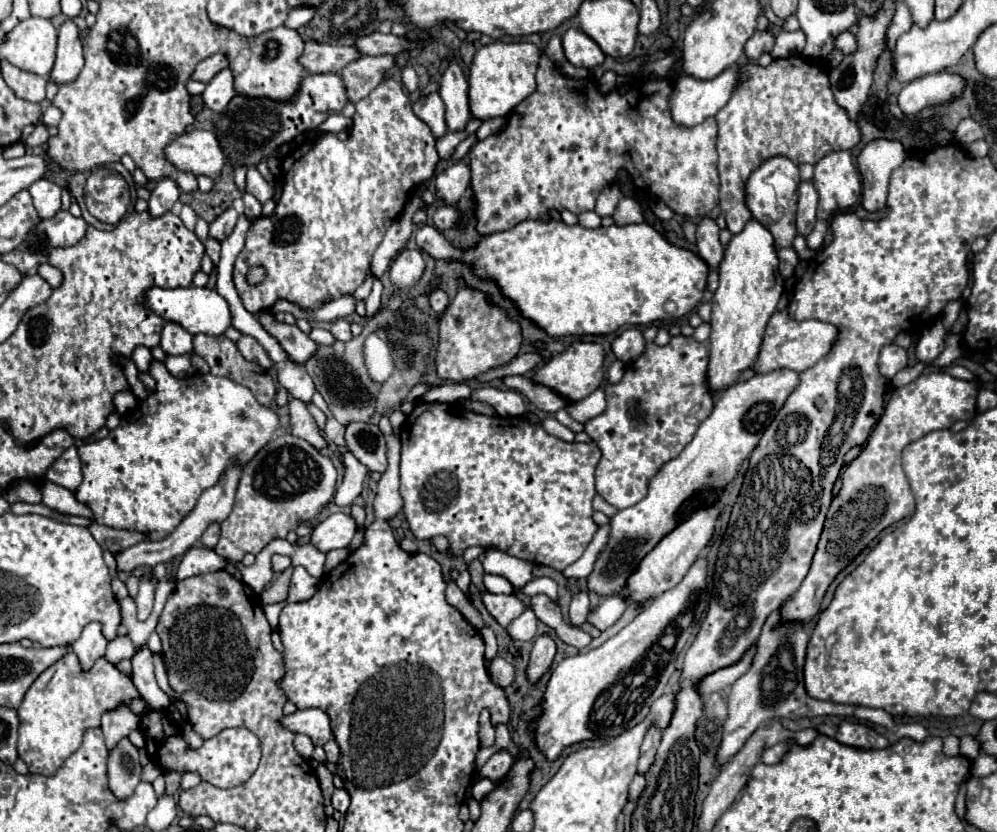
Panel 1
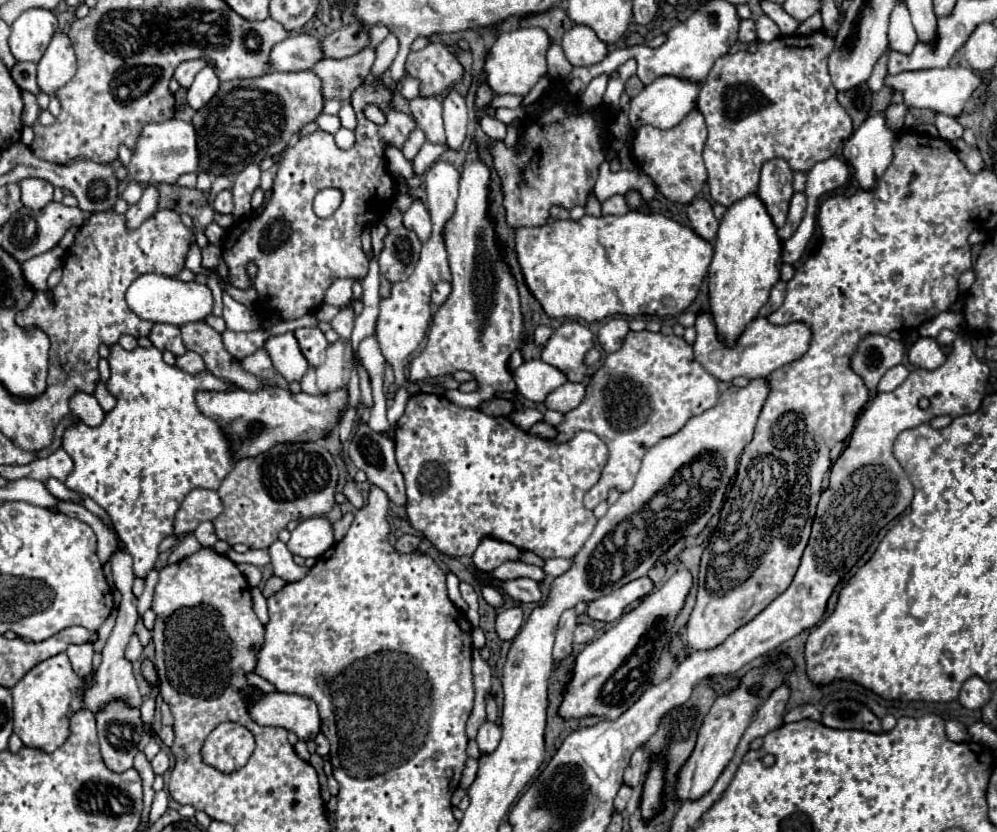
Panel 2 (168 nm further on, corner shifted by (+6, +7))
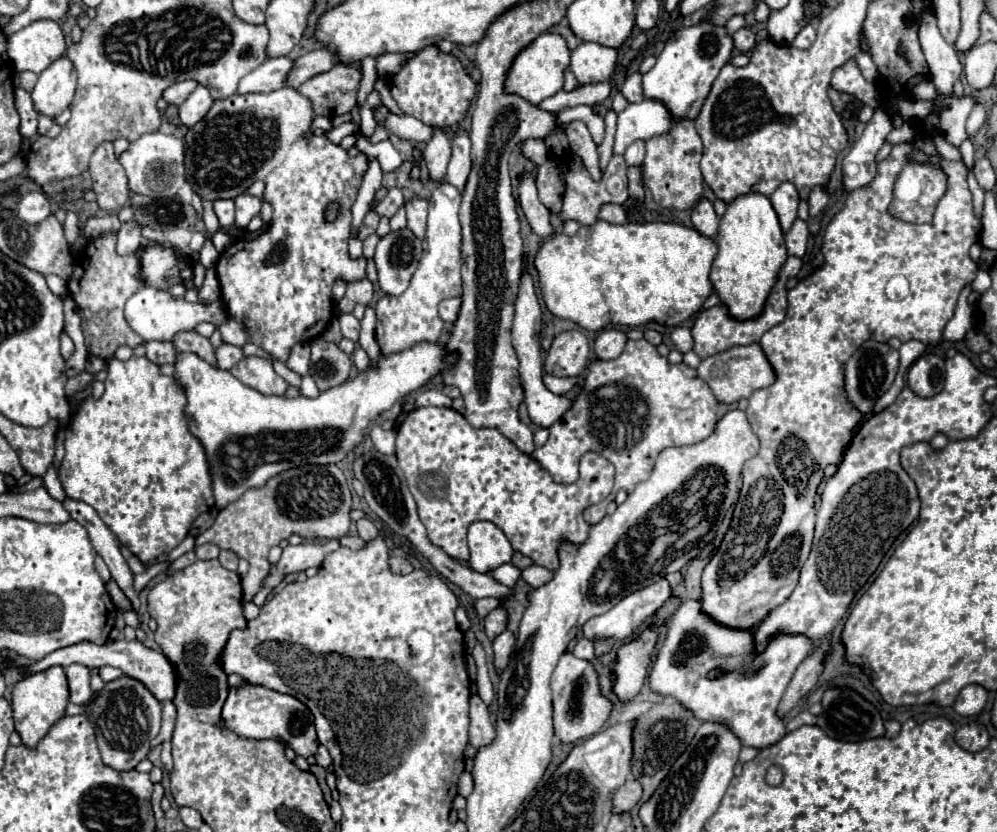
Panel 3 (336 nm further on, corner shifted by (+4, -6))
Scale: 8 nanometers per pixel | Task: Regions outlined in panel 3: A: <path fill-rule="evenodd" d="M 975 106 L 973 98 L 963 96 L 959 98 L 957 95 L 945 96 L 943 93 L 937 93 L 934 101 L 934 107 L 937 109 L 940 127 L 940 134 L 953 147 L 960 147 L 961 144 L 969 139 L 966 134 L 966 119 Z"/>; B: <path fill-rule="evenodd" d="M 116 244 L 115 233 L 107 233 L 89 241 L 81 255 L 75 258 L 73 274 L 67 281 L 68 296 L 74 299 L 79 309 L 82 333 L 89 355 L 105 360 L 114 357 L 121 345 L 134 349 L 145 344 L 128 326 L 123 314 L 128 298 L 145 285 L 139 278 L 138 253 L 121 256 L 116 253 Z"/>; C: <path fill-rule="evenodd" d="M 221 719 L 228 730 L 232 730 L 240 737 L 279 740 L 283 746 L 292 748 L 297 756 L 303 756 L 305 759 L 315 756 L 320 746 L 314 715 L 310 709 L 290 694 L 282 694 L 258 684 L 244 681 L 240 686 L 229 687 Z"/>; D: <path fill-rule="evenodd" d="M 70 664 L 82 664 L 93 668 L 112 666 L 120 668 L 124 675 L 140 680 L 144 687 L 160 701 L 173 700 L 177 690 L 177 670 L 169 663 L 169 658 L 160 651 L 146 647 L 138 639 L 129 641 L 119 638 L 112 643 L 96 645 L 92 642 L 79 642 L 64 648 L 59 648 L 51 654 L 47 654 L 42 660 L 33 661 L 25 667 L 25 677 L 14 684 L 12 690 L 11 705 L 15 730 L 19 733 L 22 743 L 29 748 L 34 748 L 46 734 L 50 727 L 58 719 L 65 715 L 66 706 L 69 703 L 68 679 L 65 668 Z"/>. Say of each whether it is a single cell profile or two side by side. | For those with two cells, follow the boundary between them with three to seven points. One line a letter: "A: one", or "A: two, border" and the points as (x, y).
A: one
B: one
C: one
D: two, border (64, 669), (60, 665), (52, 665), (46, 669), (26, 674)

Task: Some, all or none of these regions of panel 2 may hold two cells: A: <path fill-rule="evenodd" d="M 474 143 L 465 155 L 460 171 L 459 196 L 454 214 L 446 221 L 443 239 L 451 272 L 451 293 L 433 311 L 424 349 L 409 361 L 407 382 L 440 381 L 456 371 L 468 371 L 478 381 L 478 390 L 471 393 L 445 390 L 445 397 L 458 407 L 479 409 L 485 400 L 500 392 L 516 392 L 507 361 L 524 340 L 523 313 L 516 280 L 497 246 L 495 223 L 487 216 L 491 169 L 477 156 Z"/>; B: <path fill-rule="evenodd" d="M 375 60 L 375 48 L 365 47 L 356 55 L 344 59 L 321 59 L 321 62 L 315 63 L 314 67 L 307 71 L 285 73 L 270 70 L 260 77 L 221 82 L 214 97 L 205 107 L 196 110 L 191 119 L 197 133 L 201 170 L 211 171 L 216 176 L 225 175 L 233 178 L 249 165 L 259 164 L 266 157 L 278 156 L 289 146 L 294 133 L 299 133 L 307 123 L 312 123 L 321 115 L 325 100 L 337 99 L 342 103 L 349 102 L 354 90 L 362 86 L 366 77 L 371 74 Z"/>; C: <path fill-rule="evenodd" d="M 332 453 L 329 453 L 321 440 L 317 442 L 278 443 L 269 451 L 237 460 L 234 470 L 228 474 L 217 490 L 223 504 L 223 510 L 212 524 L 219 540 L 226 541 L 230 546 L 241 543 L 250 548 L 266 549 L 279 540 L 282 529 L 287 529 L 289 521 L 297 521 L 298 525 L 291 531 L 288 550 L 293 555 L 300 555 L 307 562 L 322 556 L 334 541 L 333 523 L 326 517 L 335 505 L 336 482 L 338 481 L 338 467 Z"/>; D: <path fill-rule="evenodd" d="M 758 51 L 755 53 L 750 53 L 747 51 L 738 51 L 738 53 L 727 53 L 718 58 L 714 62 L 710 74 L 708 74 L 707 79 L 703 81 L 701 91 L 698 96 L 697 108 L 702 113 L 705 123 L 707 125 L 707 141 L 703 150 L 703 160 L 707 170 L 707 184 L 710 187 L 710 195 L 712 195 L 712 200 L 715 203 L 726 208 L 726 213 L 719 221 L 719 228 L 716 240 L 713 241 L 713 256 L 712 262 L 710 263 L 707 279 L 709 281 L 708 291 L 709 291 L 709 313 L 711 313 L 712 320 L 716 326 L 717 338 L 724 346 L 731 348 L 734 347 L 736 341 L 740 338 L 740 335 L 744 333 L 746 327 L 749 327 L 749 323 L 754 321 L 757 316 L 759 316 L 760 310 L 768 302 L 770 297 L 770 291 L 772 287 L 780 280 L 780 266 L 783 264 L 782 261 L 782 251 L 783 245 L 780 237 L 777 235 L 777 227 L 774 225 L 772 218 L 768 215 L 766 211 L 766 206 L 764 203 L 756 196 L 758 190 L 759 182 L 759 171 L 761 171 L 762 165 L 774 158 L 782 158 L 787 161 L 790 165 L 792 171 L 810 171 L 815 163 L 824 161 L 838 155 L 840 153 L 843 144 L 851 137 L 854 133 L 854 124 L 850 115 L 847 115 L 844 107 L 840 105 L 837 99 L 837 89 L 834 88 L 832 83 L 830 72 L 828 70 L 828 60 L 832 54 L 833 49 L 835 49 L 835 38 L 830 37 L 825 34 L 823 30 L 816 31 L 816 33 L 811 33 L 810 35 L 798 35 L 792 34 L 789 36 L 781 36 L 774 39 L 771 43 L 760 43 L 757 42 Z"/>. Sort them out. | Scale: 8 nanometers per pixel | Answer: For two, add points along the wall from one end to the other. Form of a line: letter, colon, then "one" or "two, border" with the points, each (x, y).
A: one
B: two, border (311, 69), (321, 81), (321, 92), (325, 99)
C: two, border (325, 516), (309, 516), (302, 518), (298, 522)
D: two, border (754, 194), (748, 194), (726, 208)

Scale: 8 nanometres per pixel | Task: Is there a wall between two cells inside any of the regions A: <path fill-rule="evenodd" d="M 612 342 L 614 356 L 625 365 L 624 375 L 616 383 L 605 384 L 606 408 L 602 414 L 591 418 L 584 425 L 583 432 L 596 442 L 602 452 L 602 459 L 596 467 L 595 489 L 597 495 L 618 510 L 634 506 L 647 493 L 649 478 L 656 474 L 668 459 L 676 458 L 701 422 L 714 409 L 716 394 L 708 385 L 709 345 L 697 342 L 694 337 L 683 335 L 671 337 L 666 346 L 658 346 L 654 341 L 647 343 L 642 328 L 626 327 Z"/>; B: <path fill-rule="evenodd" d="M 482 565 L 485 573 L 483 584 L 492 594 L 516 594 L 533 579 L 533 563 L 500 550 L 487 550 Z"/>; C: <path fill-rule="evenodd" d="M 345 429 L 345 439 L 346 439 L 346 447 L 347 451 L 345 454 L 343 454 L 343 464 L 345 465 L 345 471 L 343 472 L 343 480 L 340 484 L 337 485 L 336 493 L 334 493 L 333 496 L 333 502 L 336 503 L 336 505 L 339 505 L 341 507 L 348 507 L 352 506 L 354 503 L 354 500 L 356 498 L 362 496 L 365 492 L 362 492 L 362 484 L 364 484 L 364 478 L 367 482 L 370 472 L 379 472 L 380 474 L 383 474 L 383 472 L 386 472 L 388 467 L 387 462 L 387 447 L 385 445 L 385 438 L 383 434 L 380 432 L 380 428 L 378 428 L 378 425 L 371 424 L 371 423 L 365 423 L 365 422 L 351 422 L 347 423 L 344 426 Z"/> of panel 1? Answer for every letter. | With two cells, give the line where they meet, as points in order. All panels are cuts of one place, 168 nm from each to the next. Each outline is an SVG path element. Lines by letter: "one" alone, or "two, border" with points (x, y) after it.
A: two, border (646, 342), (641, 354), (635, 360), (625, 365)
B: two, border (485, 574), (502, 575), (516, 592)
C: two, border (347, 451), (359, 461), (369, 472)

